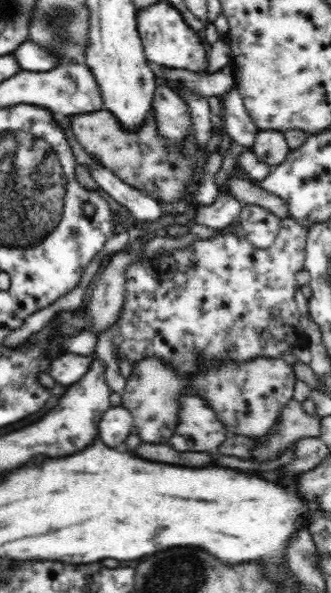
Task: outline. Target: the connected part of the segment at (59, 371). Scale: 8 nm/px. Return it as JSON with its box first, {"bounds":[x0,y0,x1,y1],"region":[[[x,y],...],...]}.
{"bounds":[49,352,93,387],"region":[[[64,352],[56,360],[50,362],[49,375],[52,376],[56,384],[69,387],[78,382],[86,374],[86,370],[90,370],[93,357],[93,355]]]}

